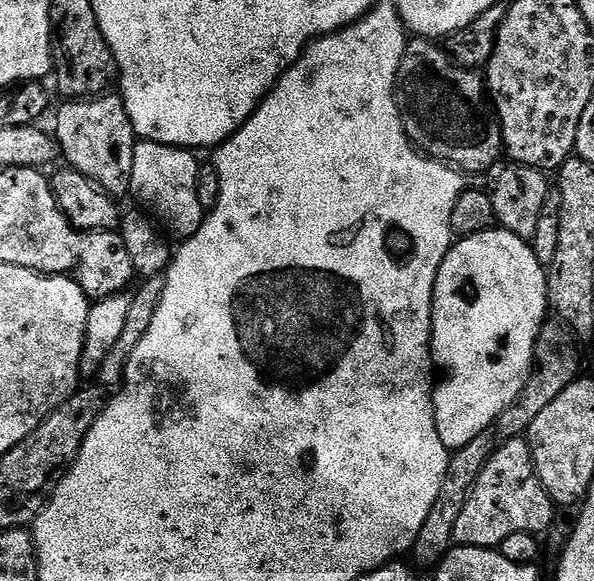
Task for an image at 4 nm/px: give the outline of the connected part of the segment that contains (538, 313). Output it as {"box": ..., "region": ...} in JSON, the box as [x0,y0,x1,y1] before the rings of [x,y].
{"box":[431,229,549,453],"region":[[[502,229],[482,231],[476,235],[468,235],[460,238],[452,246],[451,250],[447,252],[445,261],[441,261],[441,269],[437,273],[437,281],[433,289],[431,358],[434,366],[441,372],[441,378],[435,385],[435,420],[437,421],[437,433],[441,433],[441,441],[445,444],[448,451],[452,453],[460,451],[462,447],[469,445],[469,441],[473,441],[473,437],[477,437],[477,433],[485,433],[485,429],[489,429],[489,425],[493,425],[493,421],[497,421],[497,417],[501,417],[501,413],[505,413],[505,409],[509,409],[509,405],[513,405],[513,401],[517,401],[521,389],[525,389],[525,385],[529,381],[532,371],[535,369],[535,346],[539,340],[539,334],[541,333],[543,324],[549,315],[547,272],[548,268],[545,264],[537,261],[537,257],[533,253],[533,249],[528,240],[517,237],[513,233]]]}

